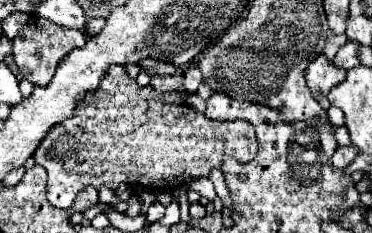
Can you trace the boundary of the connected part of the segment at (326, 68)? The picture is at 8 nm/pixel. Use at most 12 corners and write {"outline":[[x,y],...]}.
{"outline":[[325,54],[305,70],[309,90],[321,108],[329,108],[327,94],[345,80]]}

